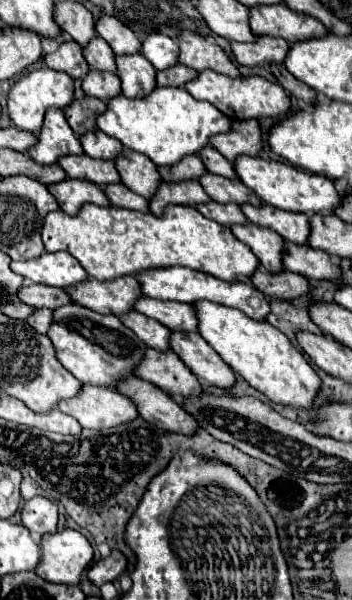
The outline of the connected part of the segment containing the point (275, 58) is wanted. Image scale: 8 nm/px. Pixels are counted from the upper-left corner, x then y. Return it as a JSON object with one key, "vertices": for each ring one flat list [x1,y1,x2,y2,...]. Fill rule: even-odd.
{"vertices":[[258,36,256,42,252,44,240,44,240,42,230,42,232,52,238,64,254,68,254,66,264,66,264,64,282,64,290,44,282,38,264,38]]}

